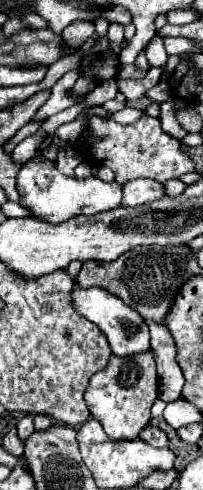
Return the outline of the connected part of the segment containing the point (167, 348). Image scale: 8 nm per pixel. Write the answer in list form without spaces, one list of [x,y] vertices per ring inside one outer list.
[[[150,321],[148,327],[150,327],[152,351],[156,357],[156,369],[158,369],[158,377],[160,377],[160,399],[176,401],[180,397],[182,385],[184,385],[184,375],[176,361],[176,353],[178,353],[176,343],[166,325],[154,325]]]

